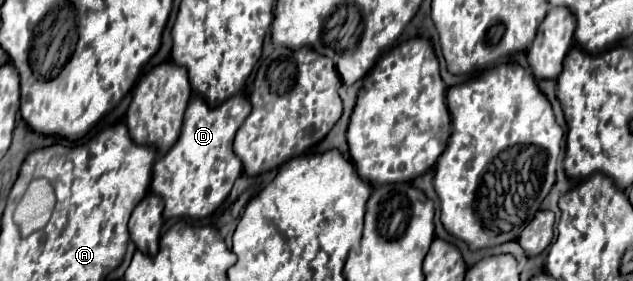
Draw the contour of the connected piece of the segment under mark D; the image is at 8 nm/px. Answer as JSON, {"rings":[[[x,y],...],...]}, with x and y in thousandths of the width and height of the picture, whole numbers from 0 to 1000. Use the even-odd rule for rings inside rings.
{"rings":[[[382,331],[338,384],[330,381],[319,345],[306,345],[300,359],[291,402],[291,445],[281,502],[243,580],[240,601],[240,680],[259,708],[261,779],[322,779],[351,730],[370,644],[382,616],[382,580],[373,559],[367,509],[376,452],[385,438],[395,395],[398,374]]]}

